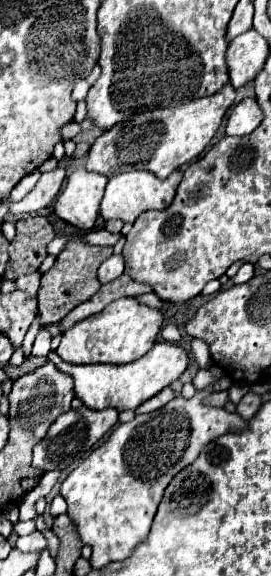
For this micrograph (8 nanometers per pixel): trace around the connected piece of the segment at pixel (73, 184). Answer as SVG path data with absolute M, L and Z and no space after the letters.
M85 165L75 167L67 175L65 185L55 201L55 213L63 221L89 231L99 215L99 203L103 199L105 185L105 175L89 171Z

